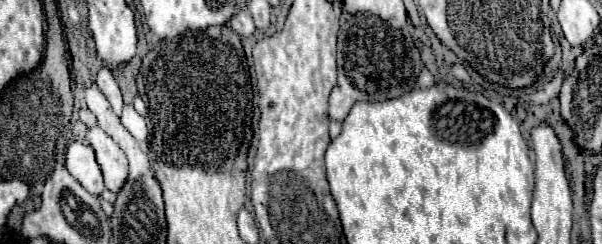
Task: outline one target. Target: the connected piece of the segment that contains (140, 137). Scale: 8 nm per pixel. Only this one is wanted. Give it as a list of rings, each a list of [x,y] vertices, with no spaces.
[[[133,105],[123,107],[121,123],[143,147],[147,147],[147,125],[145,125],[145,119],[133,109]]]

